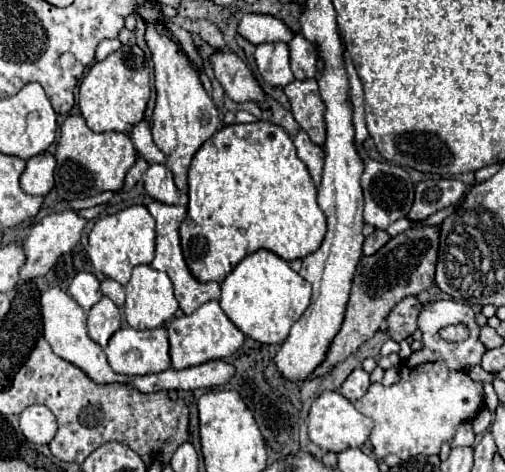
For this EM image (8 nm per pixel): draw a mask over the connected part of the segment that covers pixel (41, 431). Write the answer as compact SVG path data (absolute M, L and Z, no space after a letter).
M30 405L20 415L20 429L30 443L50 443L56 435L56 417L44 405Z

